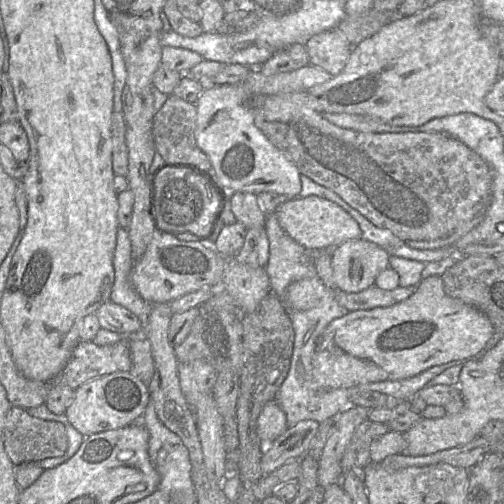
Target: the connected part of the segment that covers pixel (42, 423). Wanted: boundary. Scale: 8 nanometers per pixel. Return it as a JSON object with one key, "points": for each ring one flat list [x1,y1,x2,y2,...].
{"points":[[12,406,5,416,3,445,15,466,27,462,39,462,46,458,61,456,67,448,65,427,58,422,32,417,26,409]]}

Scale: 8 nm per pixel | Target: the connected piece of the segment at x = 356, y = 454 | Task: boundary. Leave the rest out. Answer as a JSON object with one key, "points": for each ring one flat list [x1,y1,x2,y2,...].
{"points":[[367,419,362,422,352,435,341,458,340,466,343,473,351,469,361,471,370,464,372,462,369,452,371,443,389,431,387,425,374,423]]}

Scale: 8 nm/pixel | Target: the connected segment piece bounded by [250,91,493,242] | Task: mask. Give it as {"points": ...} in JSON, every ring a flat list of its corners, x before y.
{"points":[[307,91,258,95,251,99,255,125,290,158,299,172,340,196,375,226,408,240,435,240,451,235,461,224,484,213,493,191,493,173,476,152,440,132,372,133,336,126,324,118]]}

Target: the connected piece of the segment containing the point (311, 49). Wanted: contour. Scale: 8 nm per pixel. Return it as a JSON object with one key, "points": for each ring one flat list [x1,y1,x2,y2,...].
{"points":[[337,28,315,34,306,43,310,64,323,68,333,77,344,69,351,49,345,34]]}

